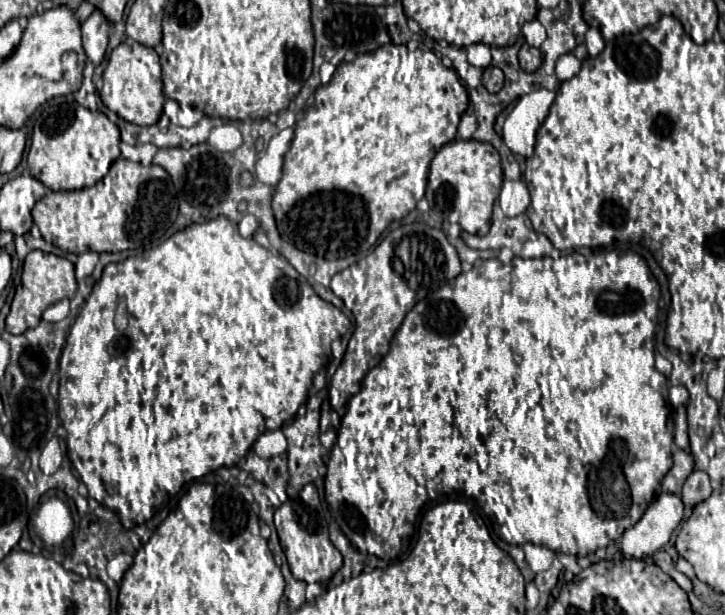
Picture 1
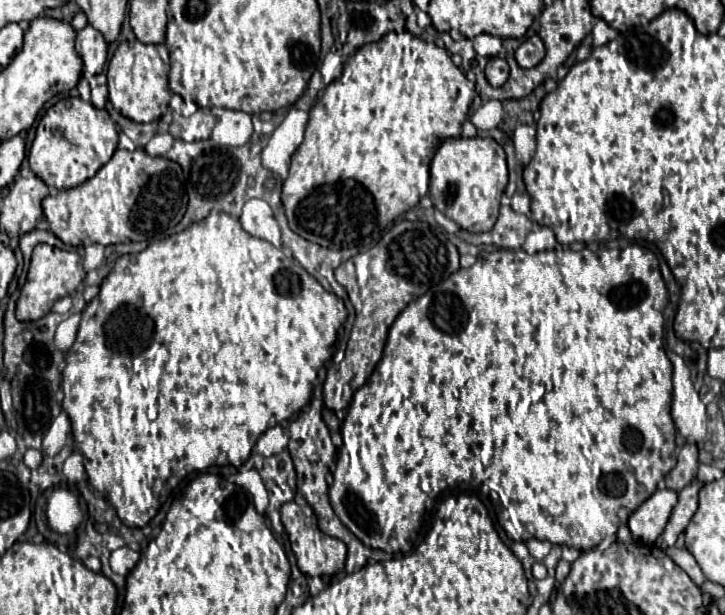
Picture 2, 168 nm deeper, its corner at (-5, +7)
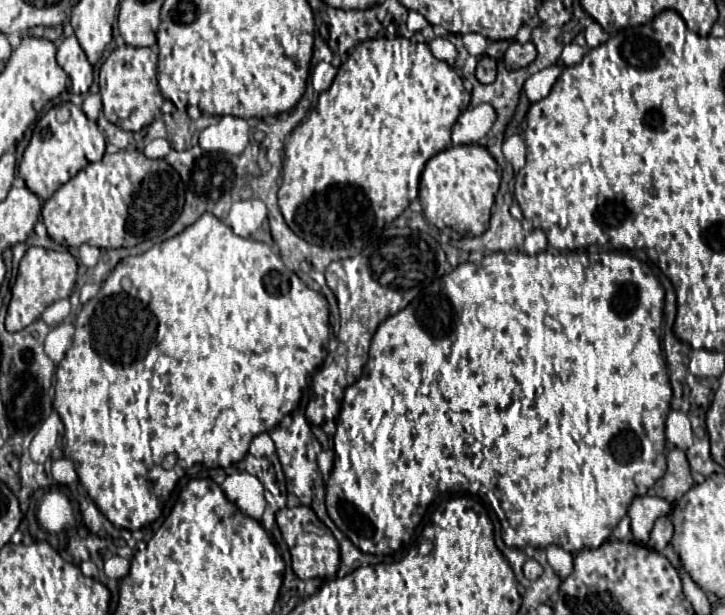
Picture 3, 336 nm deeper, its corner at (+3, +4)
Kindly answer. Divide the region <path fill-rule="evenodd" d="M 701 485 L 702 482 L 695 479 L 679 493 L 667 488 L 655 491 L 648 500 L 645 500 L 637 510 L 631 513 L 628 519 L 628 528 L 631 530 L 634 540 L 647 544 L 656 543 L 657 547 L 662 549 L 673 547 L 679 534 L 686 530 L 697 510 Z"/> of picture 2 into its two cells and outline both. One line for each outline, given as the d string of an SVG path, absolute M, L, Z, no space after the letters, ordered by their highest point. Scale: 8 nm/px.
M695 479L695 481L679 491L678 502L669 516L668 524L666 524L663 533L659 535L658 540L656 540L658 548L673 547L679 534L686 530L698 507L698 495L701 485L702 482Z
M658 489L649 496L628 519L628 528L637 542L653 544L668 524L669 516L678 502L678 492Z

